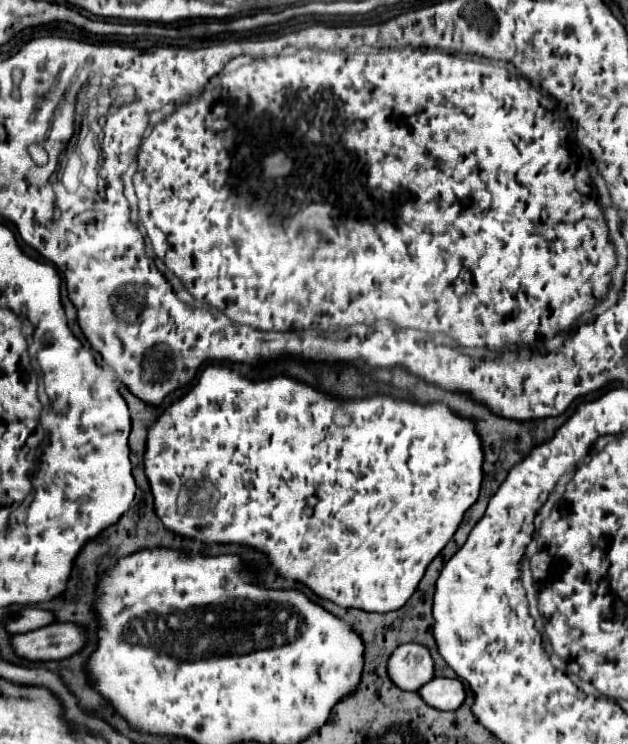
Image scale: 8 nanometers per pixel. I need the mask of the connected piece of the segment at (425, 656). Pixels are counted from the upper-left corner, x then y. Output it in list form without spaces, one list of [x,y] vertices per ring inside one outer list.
[[[401,644],[389,658],[389,676],[401,690],[419,690],[433,680],[435,664],[423,644]]]

